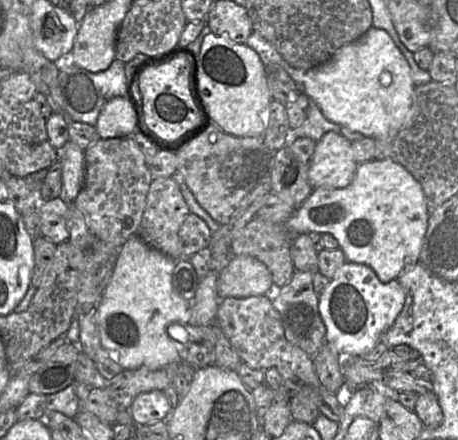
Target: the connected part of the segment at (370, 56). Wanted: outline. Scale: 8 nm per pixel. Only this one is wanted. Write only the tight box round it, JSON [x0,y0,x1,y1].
[303,27,415,139]

